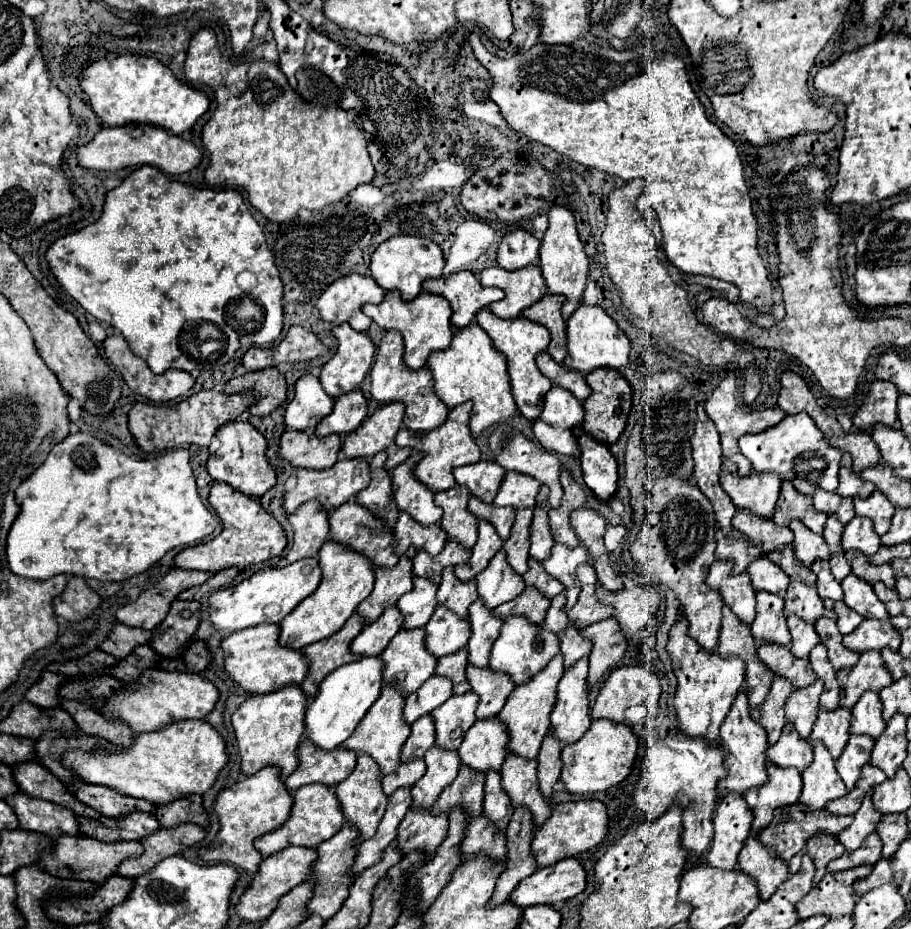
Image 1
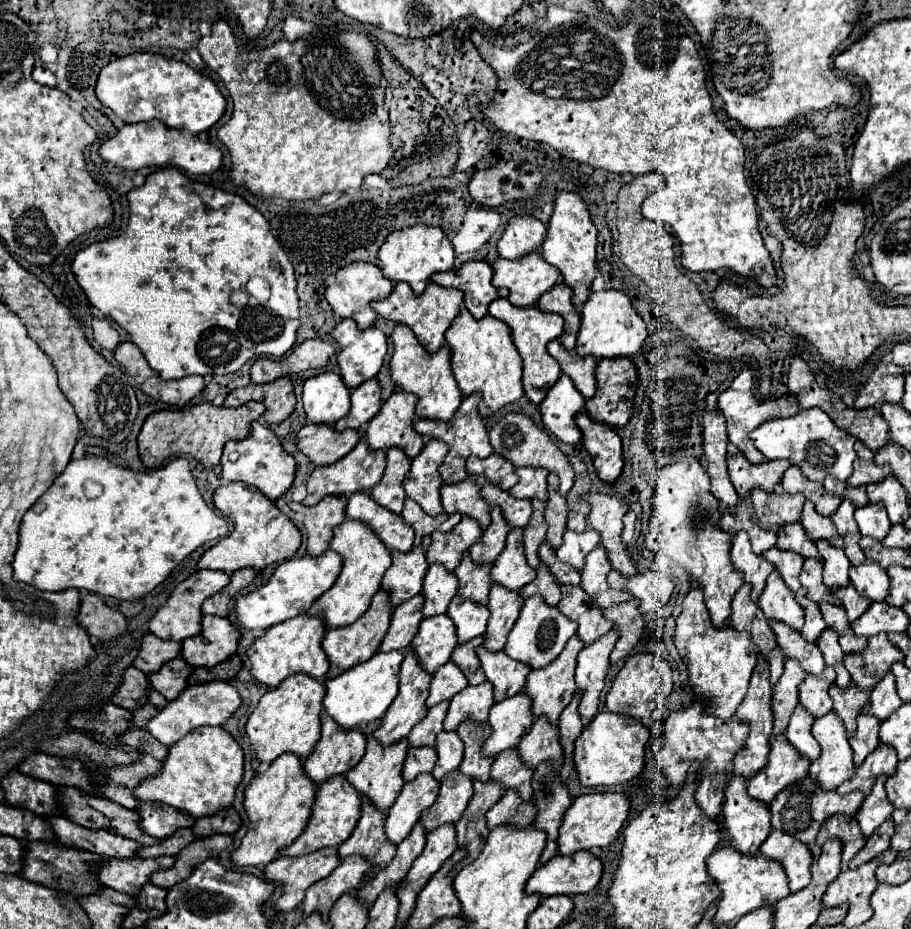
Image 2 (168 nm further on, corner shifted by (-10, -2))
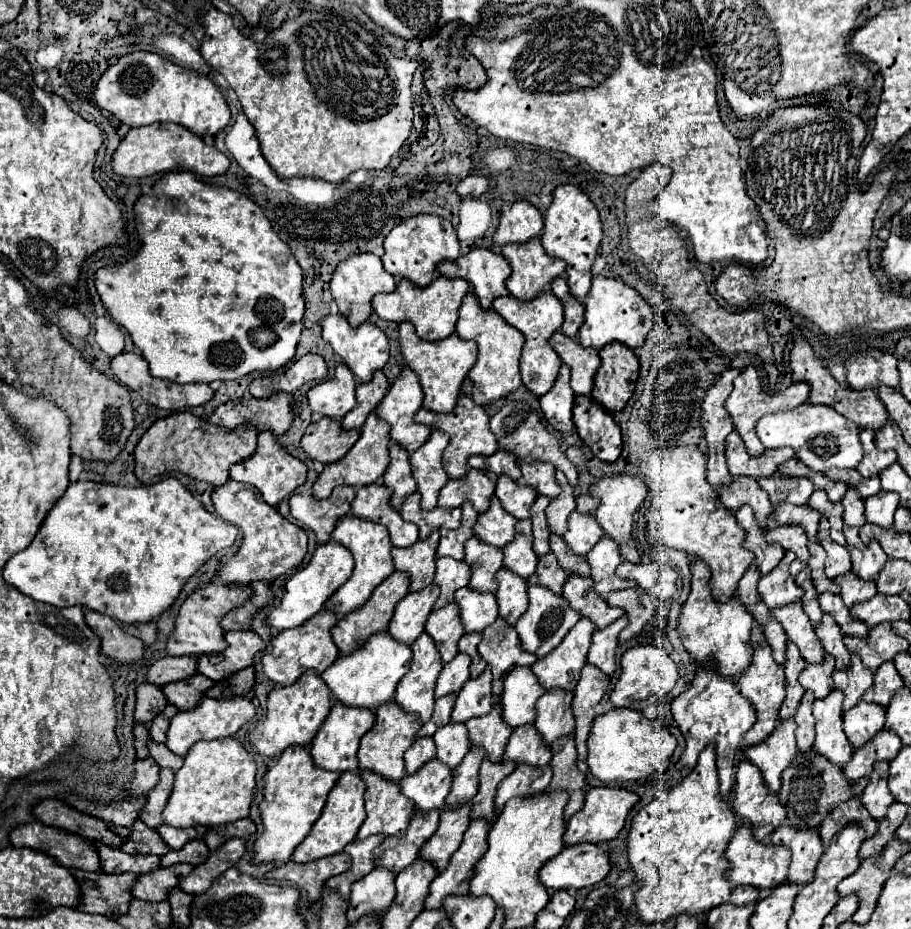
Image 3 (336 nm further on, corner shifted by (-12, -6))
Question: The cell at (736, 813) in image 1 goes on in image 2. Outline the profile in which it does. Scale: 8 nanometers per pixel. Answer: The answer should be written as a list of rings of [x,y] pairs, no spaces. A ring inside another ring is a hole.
[[[731,778],[725,790],[725,830],[731,838],[731,844],[747,854],[753,856],[759,852],[759,846],[771,832],[771,812],[769,806],[763,802],[755,802],[747,794],[747,780],[745,778]]]

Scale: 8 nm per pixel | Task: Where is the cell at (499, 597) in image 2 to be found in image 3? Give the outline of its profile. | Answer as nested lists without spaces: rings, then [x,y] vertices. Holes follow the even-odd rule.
[[[505,568],[495,574],[495,580],[499,584],[499,590],[495,592],[499,616],[507,624],[515,626],[527,610],[527,582],[523,578],[517,578],[515,574],[509,574]]]

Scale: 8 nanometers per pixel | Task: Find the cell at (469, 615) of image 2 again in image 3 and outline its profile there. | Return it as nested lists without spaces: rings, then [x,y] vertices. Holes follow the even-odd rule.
[[[461,588],[455,592],[455,604],[459,606],[459,616],[467,634],[483,632],[497,620],[495,594],[481,594],[469,588]]]

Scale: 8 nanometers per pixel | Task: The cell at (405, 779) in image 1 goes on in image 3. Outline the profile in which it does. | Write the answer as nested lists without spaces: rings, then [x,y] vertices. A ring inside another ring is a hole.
[[[433,738],[415,740],[413,746],[405,752],[405,768],[407,768],[407,774],[415,774],[421,766],[425,766],[427,762],[431,762],[433,758],[435,758]]]

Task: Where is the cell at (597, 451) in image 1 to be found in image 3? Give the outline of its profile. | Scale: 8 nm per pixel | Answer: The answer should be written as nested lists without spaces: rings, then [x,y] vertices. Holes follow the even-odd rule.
[[[575,398],[573,422],[579,438],[593,450],[603,462],[615,462],[621,454],[621,430],[613,420],[613,414],[601,410],[591,398]]]

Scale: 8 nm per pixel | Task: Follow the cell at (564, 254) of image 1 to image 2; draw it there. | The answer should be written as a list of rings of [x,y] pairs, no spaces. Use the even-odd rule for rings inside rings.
[[[559,192],[555,198],[555,208],[549,218],[545,242],[541,246],[543,258],[557,266],[563,274],[563,282],[573,290],[573,304],[577,310],[583,308],[591,292],[591,282],[595,278],[595,248],[597,248],[597,228],[591,222],[589,210],[579,194],[575,192]]]

